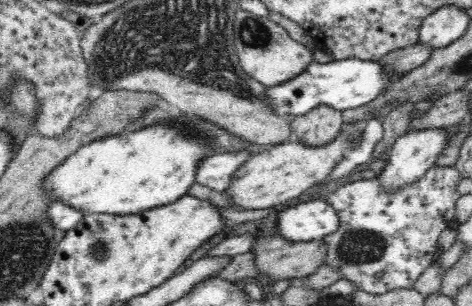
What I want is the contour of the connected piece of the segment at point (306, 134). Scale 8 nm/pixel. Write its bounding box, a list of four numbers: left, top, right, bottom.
[293,104,343,146]

